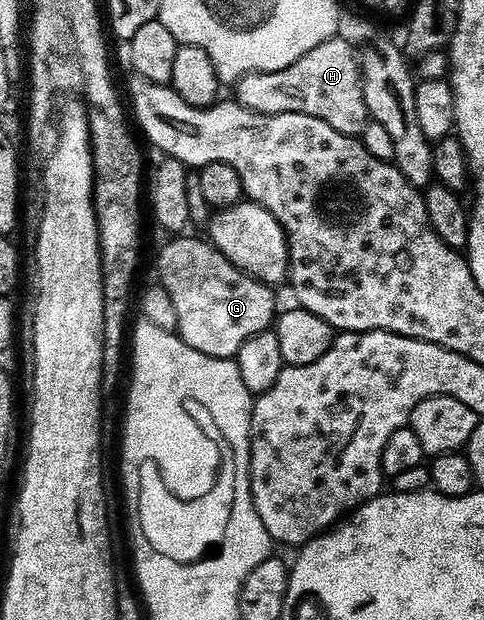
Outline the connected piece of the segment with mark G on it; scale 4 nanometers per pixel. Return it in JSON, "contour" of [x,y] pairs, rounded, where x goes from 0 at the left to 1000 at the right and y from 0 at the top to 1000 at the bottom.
{"contour":[[[374,377],[364,384],[349,384],[324,413],[324,439],[333,444],[326,445],[329,456],[341,463],[345,474],[353,474],[353,489],[362,492],[364,537],[378,552],[386,552],[386,558],[419,571],[488,576],[502,552],[510,552],[510,545],[550,534],[566,521],[566,466],[486,431],[430,385],[405,387],[390,379]]]}

